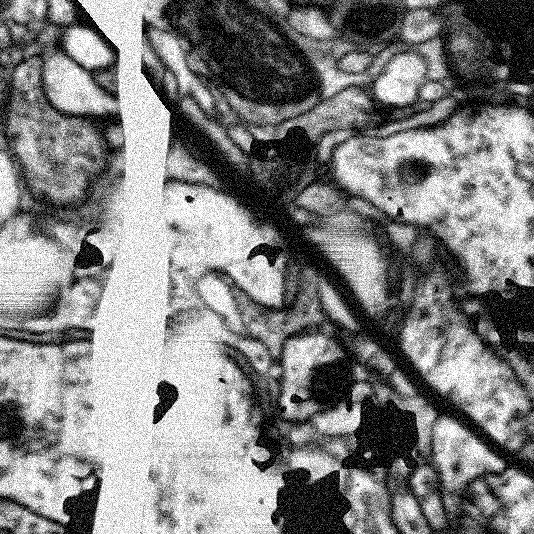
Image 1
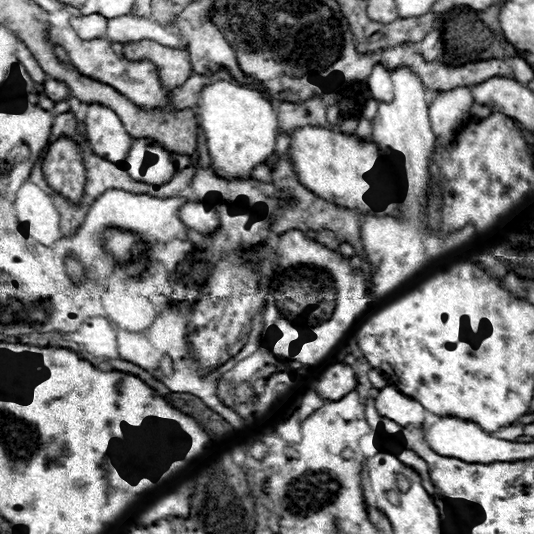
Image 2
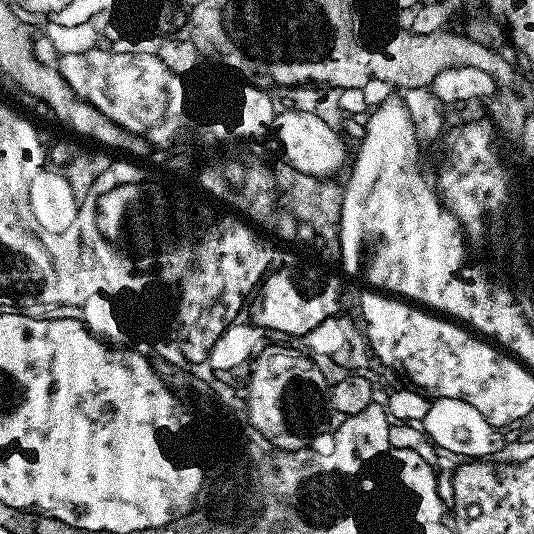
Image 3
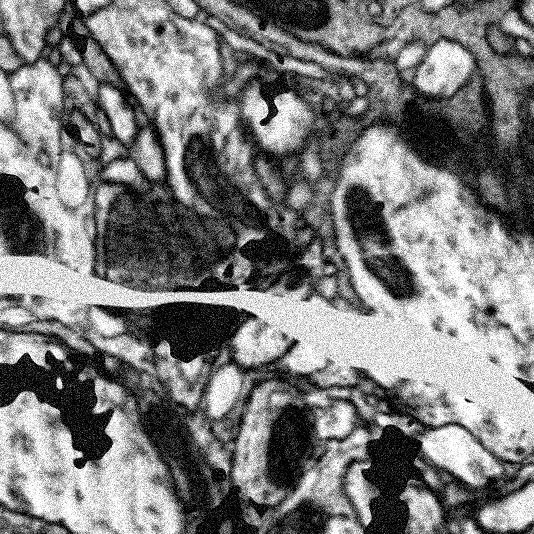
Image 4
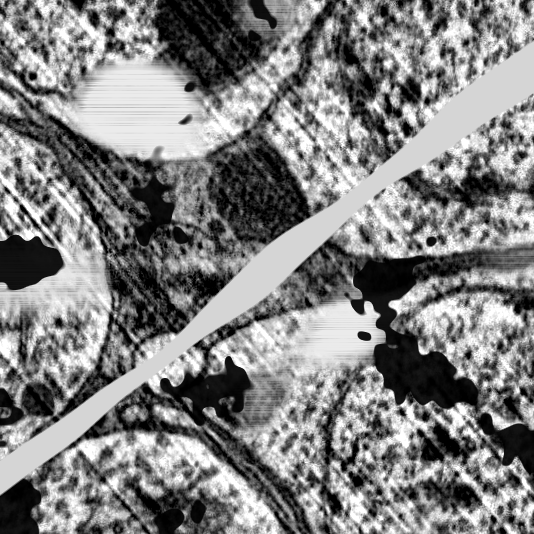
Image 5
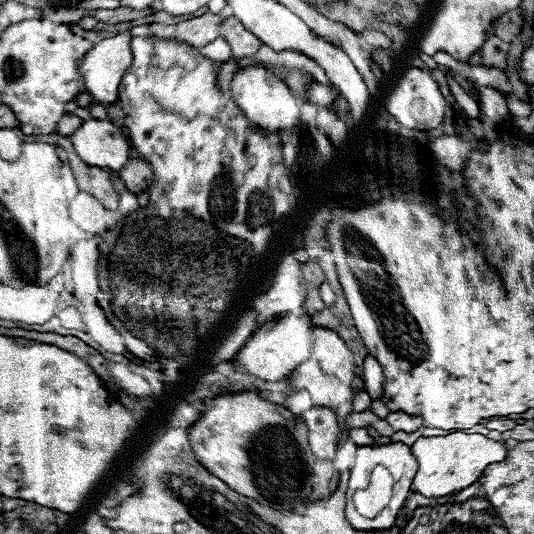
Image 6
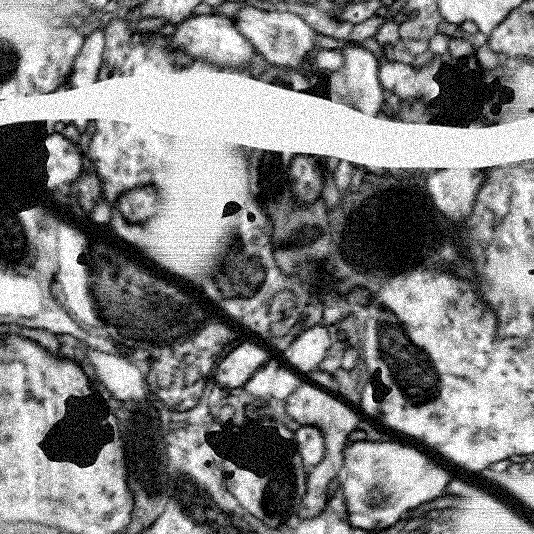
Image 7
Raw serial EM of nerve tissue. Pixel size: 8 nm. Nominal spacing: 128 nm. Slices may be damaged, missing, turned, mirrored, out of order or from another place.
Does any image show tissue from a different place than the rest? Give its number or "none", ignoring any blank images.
5

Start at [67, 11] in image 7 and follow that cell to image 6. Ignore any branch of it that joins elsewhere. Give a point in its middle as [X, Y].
[115, 16]

